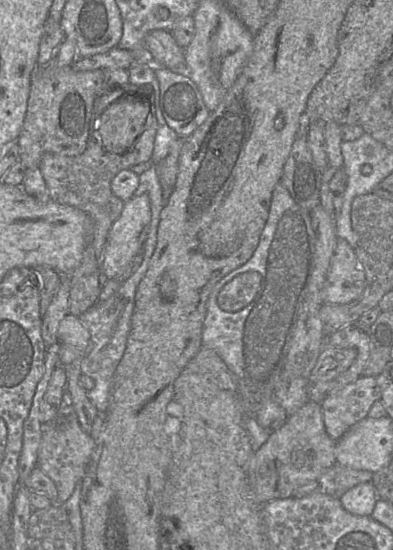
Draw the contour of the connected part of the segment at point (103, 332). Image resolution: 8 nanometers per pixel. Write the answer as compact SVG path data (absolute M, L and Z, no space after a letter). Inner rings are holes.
M148 260L142 261L142 266L140 268L140 262L138 263L135 270L120 284L117 292L108 299L98 300L92 307L86 310L83 314L81 314L78 318L80 321L88 328L91 339L90 344L87 350L86 355L80 360L80 371L81 374L85 374L90 376L94 382L94 387L87 391L87 396L90 401L94 404L97 411L100 415L104 415L108 405L109 405L109 397L113 382L113 377L115 370L124 354L126 343L128 339L128 335L131 328L131 317L135 307L135 296L137 287L145 275L145 272L148 267Z

